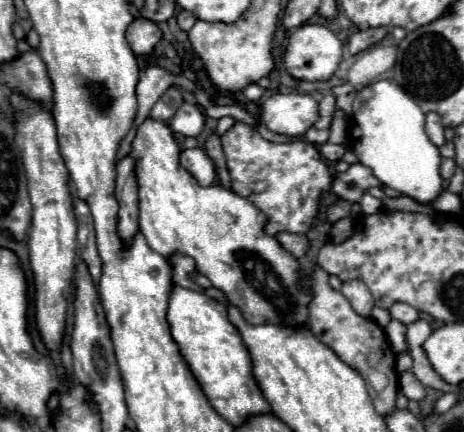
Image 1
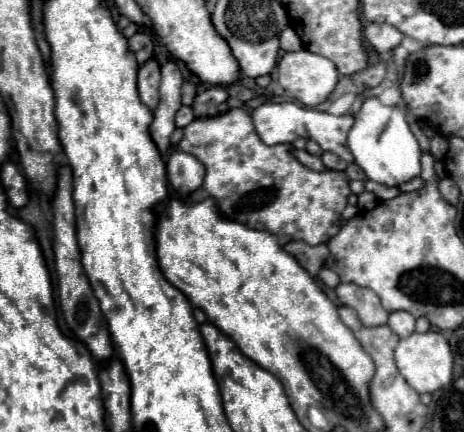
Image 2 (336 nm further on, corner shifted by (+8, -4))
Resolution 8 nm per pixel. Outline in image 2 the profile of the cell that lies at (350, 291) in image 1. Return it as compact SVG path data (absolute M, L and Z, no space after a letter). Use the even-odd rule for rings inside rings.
M338 284L338 300L358 312L364 326L382 326L388 322L388 312L380 306L380 298L370 290L356 284Z

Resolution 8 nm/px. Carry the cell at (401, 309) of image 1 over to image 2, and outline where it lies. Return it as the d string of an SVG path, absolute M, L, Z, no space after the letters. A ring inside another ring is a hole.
M392 312L388 318L388 326L392 326L392 330L400 338L406 338L408 334L414 332L414 322L416 322L416 318L410 312Z

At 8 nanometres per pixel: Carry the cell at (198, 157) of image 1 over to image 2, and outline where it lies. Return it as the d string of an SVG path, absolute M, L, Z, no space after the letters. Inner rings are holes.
M182 150L172 152L166 162L166 170L168 170L168 182L180 198L190 196L194 190L202 186L204 166L192 154L186 154Z

